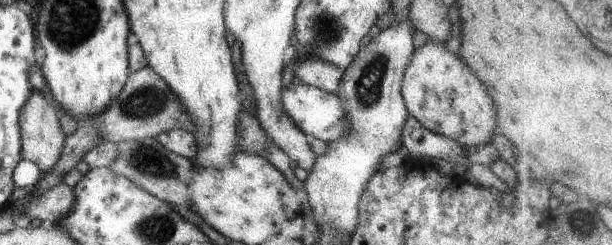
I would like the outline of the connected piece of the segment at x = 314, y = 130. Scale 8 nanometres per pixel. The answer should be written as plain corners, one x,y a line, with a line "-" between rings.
290,83
281,91
281,102
285,112
307,136
321,139
328,144
347,136
351,131
351,121
345,114
338,94
308,84

